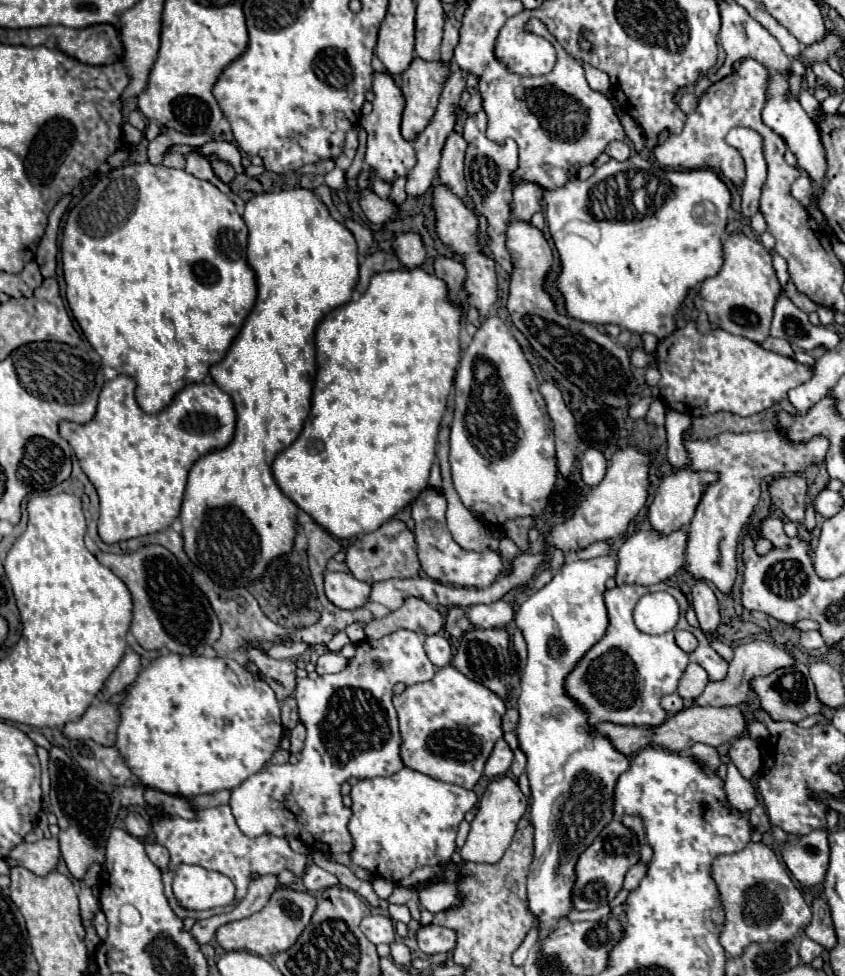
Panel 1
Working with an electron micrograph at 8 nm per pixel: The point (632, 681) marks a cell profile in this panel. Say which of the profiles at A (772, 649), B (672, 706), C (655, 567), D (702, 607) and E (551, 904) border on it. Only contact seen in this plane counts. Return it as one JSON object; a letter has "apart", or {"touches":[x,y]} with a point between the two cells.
{"A":{"touches":[723,677]},"B":{"touches":[661,705]},"C":{"touches":[640,584]},"D":{"touches":[701,631]},"E":{"touches":[583,657]}}

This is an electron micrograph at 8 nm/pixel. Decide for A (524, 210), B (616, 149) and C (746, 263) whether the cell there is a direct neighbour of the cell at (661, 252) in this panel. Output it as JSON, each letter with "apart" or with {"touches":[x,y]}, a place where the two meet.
{"A":{"touches":[542,202]},"B":{"touches":[623,160]},"C":{"touches":[722,264]}}

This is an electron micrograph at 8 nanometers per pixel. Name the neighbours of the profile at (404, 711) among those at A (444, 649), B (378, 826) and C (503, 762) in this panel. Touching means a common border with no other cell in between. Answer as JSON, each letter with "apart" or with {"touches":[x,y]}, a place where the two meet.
{"A":{"touches":[443,666]},"B":{"touches":[437,778]},"C":{"touches":[489,757]}}

